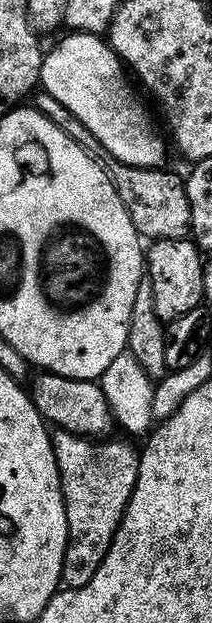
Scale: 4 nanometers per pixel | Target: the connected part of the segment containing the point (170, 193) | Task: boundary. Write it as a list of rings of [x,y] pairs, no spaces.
[[[44,90],[38,91],[32,97],[31,104],[38,112],[51,118],[51,122],[55,122],[55,126],[59,126],[92,160],[96,160],[105,169],[106,174],[109,175],[109,181],[115,186],[131,222],[135,226],[138,236],[152,242],[167,238],[184,240],[190,235],[193,227],[191,202],[187,198],[187,186],[185,185],[185,176],[182,173],[168,172],[165,166],[140,168],[139,166],[125,165],[122,161],[116,160],[100,144],[98,138],[95,138],[95,135],[83,126],[75,114],[67,110],[63,103]]]

